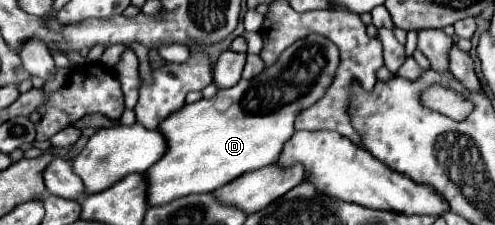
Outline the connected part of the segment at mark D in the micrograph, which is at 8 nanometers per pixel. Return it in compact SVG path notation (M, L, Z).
M311 34L303 40L297 40L291 44L273 66L267 66L259 76L245 80L241 78L233 88L217 90L213 98L201 98L199 102L185 104L181 110L173 112L169 118L165 118L159 126L163 136L167 138L167 156L159 160L159 164L151 166L147 170L147 196L151 206L161 206L167 202L173 202L177 198L183 198L187 194L201 194L201 192L213 192L215 188L221 188L223 184L235 180L237 176L257 170L269 164L275 164L279 160L279 154L285 146L285 142L293 136L295 128L295 116L315 104L325 90L329 88L335 72L339 66L339 50L331 40Z

